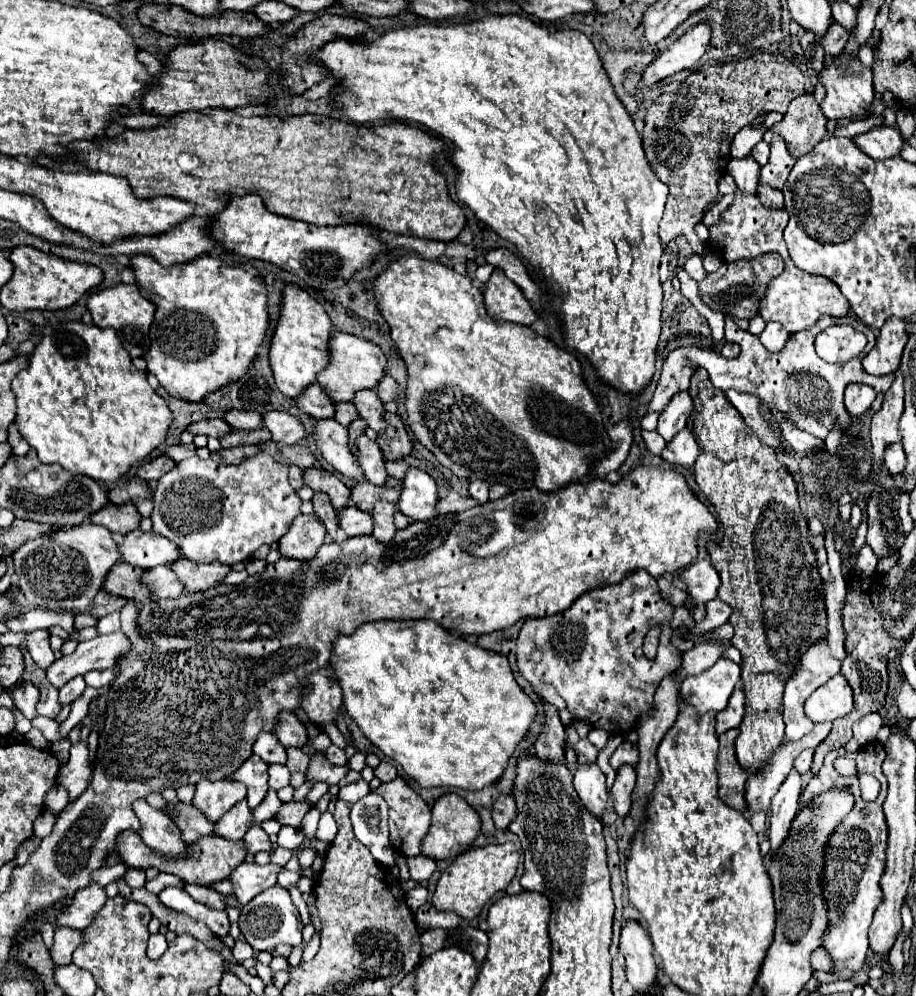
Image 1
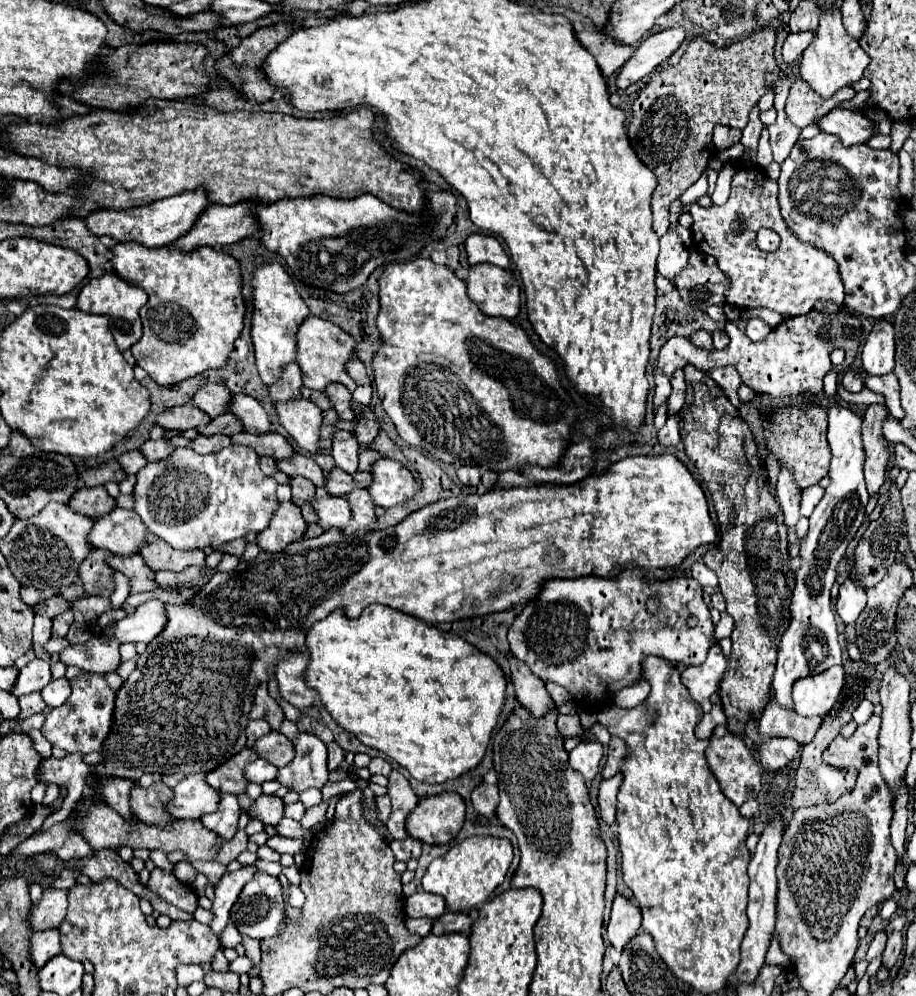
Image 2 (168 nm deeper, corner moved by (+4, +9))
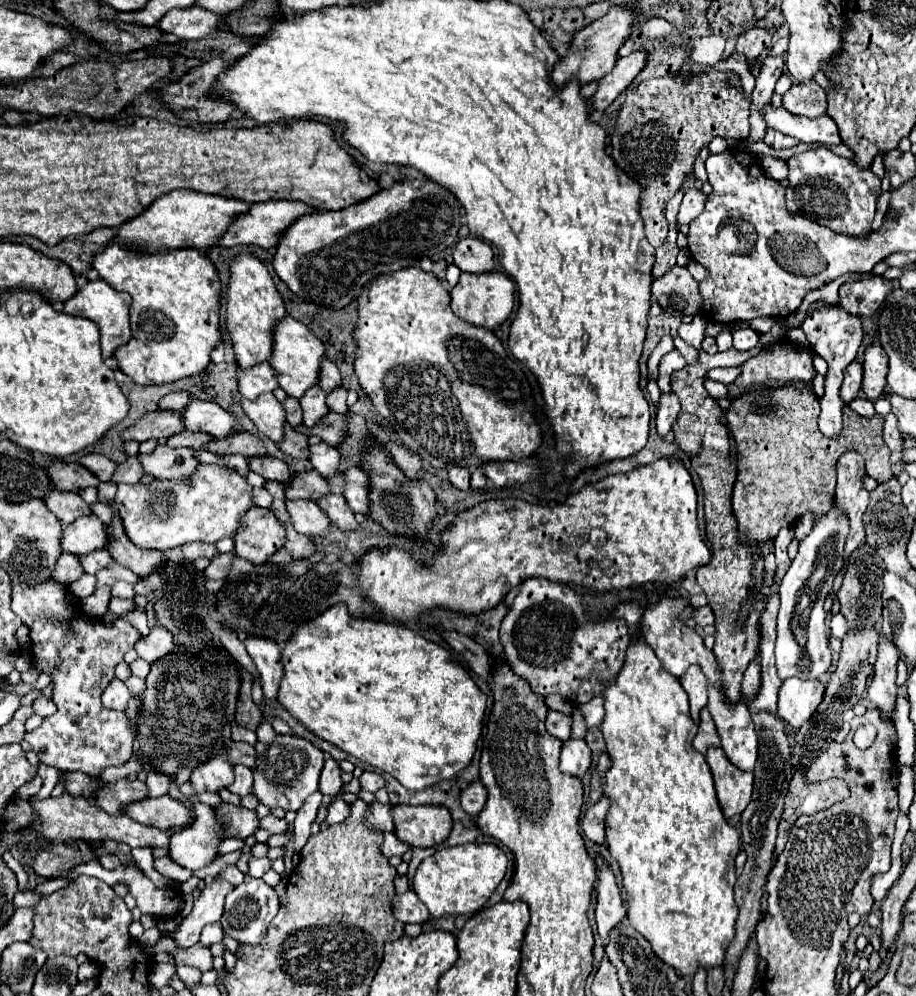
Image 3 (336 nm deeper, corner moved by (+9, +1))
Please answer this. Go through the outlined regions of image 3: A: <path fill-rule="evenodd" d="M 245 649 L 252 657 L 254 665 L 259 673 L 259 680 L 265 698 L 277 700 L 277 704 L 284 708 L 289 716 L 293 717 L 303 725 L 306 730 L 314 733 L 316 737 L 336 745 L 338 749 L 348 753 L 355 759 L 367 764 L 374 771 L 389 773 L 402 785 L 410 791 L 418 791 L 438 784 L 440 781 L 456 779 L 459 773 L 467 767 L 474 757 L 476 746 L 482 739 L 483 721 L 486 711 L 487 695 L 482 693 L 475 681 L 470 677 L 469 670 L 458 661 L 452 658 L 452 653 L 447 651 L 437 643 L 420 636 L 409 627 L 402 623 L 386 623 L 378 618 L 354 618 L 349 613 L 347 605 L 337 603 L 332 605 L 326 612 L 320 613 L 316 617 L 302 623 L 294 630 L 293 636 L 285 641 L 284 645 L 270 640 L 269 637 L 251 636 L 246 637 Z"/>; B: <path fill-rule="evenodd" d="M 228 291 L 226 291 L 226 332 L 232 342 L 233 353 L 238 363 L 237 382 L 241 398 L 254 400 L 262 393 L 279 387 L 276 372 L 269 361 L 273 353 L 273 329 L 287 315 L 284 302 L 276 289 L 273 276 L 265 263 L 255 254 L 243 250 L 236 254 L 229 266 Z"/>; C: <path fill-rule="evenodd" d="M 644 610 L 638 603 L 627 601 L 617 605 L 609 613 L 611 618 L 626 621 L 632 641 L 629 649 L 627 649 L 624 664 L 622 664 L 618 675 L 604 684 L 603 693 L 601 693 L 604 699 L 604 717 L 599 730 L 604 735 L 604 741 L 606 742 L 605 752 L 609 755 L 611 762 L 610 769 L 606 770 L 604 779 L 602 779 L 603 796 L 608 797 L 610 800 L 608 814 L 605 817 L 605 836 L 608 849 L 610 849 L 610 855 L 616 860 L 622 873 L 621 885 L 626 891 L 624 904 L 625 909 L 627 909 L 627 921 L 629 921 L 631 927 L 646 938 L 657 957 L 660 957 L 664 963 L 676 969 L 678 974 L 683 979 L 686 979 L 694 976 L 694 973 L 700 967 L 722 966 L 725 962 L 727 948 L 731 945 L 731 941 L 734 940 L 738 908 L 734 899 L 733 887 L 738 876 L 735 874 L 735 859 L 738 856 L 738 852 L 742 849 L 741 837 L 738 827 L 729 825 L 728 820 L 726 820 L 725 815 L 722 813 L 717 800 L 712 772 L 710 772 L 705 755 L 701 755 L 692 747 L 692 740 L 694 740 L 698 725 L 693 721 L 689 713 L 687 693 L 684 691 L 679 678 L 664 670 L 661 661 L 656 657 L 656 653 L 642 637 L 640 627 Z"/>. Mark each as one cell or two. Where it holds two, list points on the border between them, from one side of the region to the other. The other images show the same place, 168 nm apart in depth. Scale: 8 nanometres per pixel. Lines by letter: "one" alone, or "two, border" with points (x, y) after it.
A: two, border (282, 645), (278, 661), (283, 671), (278, 682), (275, 694), (276, 699)
B: two, border (266, 362), (262, 361), (247, 368), (239, 366)
C: one

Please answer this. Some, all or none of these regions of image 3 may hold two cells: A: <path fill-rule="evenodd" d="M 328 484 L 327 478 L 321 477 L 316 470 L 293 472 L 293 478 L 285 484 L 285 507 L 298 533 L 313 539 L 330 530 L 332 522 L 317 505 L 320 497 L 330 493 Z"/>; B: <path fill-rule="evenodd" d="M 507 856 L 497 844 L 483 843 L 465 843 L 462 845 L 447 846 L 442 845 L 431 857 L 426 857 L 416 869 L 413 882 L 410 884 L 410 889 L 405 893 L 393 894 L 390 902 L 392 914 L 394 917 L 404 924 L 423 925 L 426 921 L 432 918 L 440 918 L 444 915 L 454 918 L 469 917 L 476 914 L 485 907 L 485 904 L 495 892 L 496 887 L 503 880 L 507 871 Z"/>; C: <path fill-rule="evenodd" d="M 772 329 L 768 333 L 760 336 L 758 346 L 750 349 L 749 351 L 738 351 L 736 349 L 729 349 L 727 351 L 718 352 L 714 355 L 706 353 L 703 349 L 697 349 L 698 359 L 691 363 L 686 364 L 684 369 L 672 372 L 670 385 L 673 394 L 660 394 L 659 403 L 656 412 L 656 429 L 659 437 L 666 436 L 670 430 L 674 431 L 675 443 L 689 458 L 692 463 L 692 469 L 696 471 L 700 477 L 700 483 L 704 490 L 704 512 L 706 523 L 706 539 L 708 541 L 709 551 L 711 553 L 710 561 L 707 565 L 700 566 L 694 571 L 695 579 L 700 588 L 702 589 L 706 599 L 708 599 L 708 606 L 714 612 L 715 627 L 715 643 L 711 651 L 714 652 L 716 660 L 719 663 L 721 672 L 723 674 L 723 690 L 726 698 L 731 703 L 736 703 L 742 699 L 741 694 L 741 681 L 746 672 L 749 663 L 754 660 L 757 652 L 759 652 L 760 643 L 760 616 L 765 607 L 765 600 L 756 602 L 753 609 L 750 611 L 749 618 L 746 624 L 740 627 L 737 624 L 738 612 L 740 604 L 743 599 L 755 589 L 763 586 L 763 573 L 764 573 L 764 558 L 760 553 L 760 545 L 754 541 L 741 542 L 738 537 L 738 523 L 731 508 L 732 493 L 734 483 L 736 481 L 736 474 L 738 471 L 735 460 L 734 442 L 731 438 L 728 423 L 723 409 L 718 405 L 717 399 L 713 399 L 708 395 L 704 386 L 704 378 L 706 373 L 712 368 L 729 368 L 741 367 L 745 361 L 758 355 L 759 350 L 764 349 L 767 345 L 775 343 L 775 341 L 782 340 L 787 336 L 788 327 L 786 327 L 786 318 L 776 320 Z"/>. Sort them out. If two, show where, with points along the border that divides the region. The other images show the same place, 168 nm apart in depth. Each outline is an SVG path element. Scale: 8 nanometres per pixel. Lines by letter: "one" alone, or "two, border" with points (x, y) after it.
A: two, border (287, 500), (304, 498), (316, 502)
B: two, border (410, 889), (427, 908), (431, 918)
C: two, border (673, 394), (678, 399), (680, 410), (671, 424), (671, 429)

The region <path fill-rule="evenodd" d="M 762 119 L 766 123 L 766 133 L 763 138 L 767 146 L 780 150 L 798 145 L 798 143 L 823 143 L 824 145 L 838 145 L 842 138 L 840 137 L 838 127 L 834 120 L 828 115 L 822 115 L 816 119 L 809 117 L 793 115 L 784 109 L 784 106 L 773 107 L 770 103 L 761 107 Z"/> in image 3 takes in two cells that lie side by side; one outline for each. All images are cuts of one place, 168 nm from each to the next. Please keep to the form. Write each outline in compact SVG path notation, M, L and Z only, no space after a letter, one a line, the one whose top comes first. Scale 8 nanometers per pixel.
M770 103L761 107L761 114L767 129L774 129L774 131L794 137L802 143L838 145L842 141L836 123L828 115L810 119L793 115L787 112L784 106L777 109Z
M774 129L766 130L763 141L767 146L773 147L773 149L776 150L786 149L801 143L800 140L794 137L789 137L784 133L779 133L779 131L774 131Z

